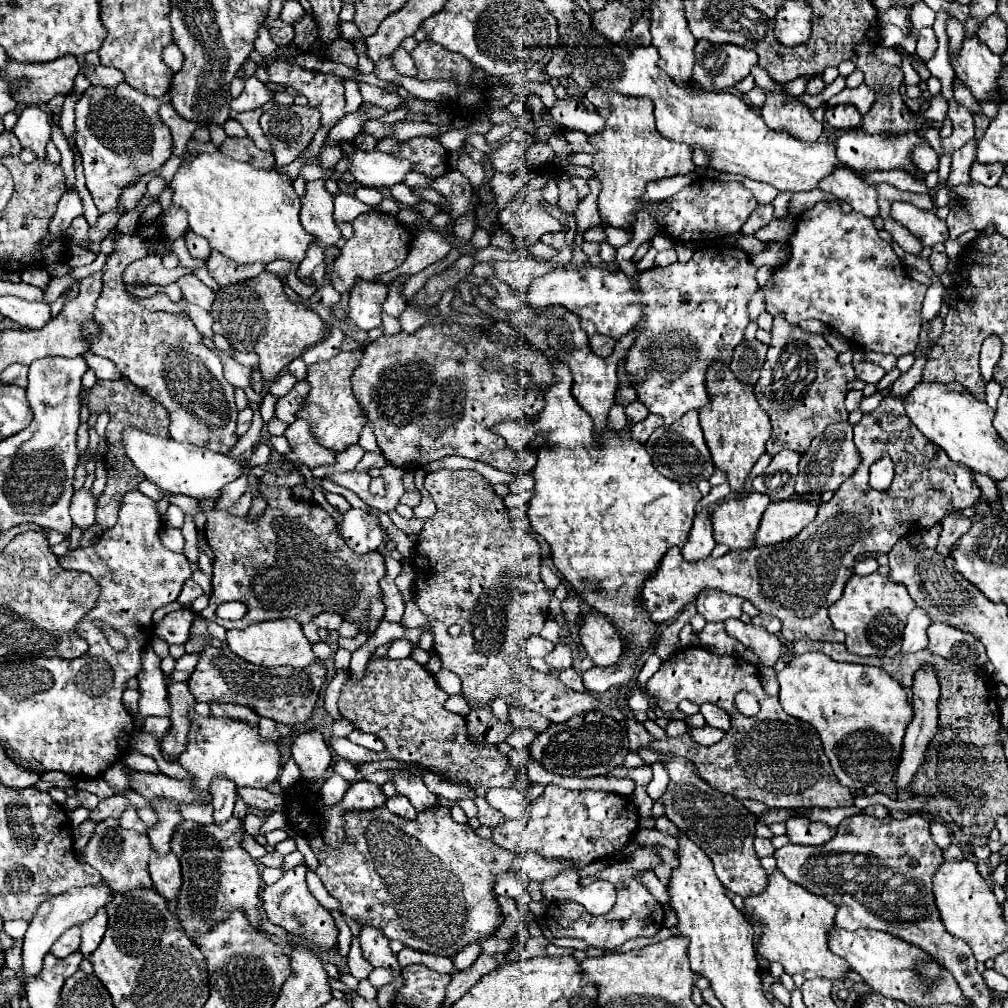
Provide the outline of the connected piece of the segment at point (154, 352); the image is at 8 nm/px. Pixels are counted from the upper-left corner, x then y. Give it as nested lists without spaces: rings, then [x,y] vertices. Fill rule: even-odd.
[[[113,230],[111,234],[107,234],[107,238],[113,238],[115,250],[103,266],[103,272],[105,272],[103,274],[103,290],[101,290],[101,296],[99,296],[99,300],[95,304],[95,312],[93,312],[93,320],[99,324],[101,332],[91,336],[89,352],[109,358],[117,366],[121,376],[129,378],[131,384],[135,384],[147,396],[151,396],[155,402],[159,402],[167,408],[167,414],[171,420],[169,436],[173,440],[189,442],[189,444],[195,444],[201,448],[209,448],[213,452],[221,452],[221,454],[229,452],[233,448],[233,444],[239,440],[235,434],[237,408],[233,402],[235,388],[223,376],[221,358],[203,344],[203,336],[195,328],[191,318],[183,318],[179,314],[171,314],[171,312],[163,312],[163,310],[147,310],[145,306],[139,304],[137,296],[133,296],[127,290],[127,286],[123,284],[121,274],[123,274],[127,262],[133,262],[133,260],[149,254],[147,242],[143,242],[137,234],[121,234],[119,230]]]

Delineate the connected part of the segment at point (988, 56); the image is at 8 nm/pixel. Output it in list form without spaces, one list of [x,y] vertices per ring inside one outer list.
[[[975,36],[965,38],[959,58],[953,62],[953,70],[979,102],[989,100],[995,104],[1003,104],[1007,100],[997,84],[1001,58],[987,46],[979,44]]]

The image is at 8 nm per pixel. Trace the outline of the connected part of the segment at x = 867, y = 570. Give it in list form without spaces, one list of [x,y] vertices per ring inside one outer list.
[[[865,556],[865,558],[857,558],[855,560],[855,572],[857,574],[871,574],[879,568],[877,558],[875,556]]]

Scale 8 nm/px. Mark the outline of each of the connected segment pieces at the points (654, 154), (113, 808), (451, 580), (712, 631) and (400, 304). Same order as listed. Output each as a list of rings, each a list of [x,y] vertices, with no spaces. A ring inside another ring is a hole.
[[[591,90],[585,96],[591,104],[599,108],[599,114],[607,122],[605,130],[599,136],[591,136],[591,144],[599,148],[599,152],[593,156],[593,170],[603,186],[597,198],[599,216],[607,220],[609,226],[617,226],[631,232],[635,214],[643,206],[641,196],[645,194],[645,186],[655,180],[693,172],[695,170],[695,164],[691,162],[693,148],[684,145],[685,143],[663,138],[659,134],[659,130],[655,128],[651,100],[629,98],[605,90]]]
[[[111,796],[111,798],[105,798],[105,800],[101,800],[101,802],[97,804],[95,810],[91,810],[91,820],[101,822],[101,820],[105,820],[105,818],[109,818],[109,816],[119,818],[119,816],[127,810],[129,804],[131,804],[131,802],[129,802],[127,796]]]
[[[475,470],[429,472],[423,486],[435,500],[437,512],[425,522],[421,542],[415,546],[415,598],[421,612],[431,618],[433,648],[441,656],[443,668],[461,678],[461,696],[473,706],[487,706],[493,702],[493,698],[503,698],[507,706],[533,710],[555,724],[577,714],[603,710],[599,698],[589,692],[575,692],[555,676],[531,668],[529,658],[523,654],[527,636],[533,636],[539,632],[539,628],[543,628],[553,594],[553,590],[549,590],[539,576],[541,548],[533,534],[529,530],[511,528],[503,498],[499,498],[493,492],[493,486]],[[451,624],[461,626],[457,636],[447,632]]]
[[[707,622],[707,626],[697,634],[699,644],[715,654],[743,654],[743,644],[727,636],[723,622]]]
[[[393,282],[389,294],[387,294],[385,302],[383,302],[383,312],[389,314],[389,316],[393,316],[393,318],[399,318],[401,312],[407,308],[405,298],[399,294],[399,286],[401,286],[399,282]]]

